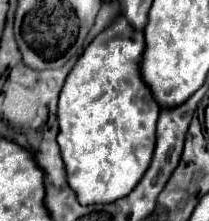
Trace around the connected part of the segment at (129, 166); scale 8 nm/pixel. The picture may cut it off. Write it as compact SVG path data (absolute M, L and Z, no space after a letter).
M118 17L84 49L62 87L58 103L58 145L62 151L62 161L66 165L66 177L80 205L118 201L126 197L126 193L130 193L130 189L134 189L134 185L138 185L138 181L144 177L152 161L156 141L154 131L160 107L156 105L140 77L140 59L144 45L144 33L134 31L124 17Z

